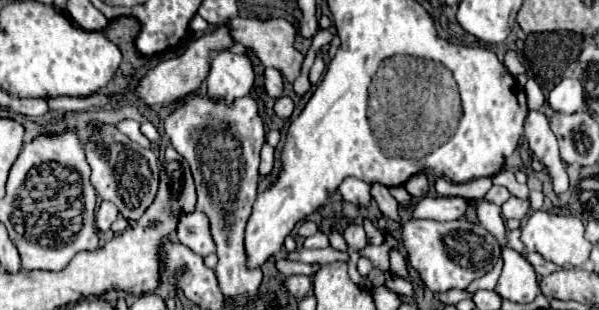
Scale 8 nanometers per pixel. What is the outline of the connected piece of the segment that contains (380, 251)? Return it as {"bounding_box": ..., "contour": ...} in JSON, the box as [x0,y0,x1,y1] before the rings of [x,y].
{"bounding_box":[361,240,391,272],"contour":[[[385,240],[385,242],[379,244],[379,246],[367,244],[367,246],[361,250],[361,256],[369,258],[371,264],[373,264],[373,268],[379,268],[379,270],[387,272],[387,270],[389,270],[389,250],[391,250],[391,248],[389,248],[389,244],[387,244],[387,240]]]}

